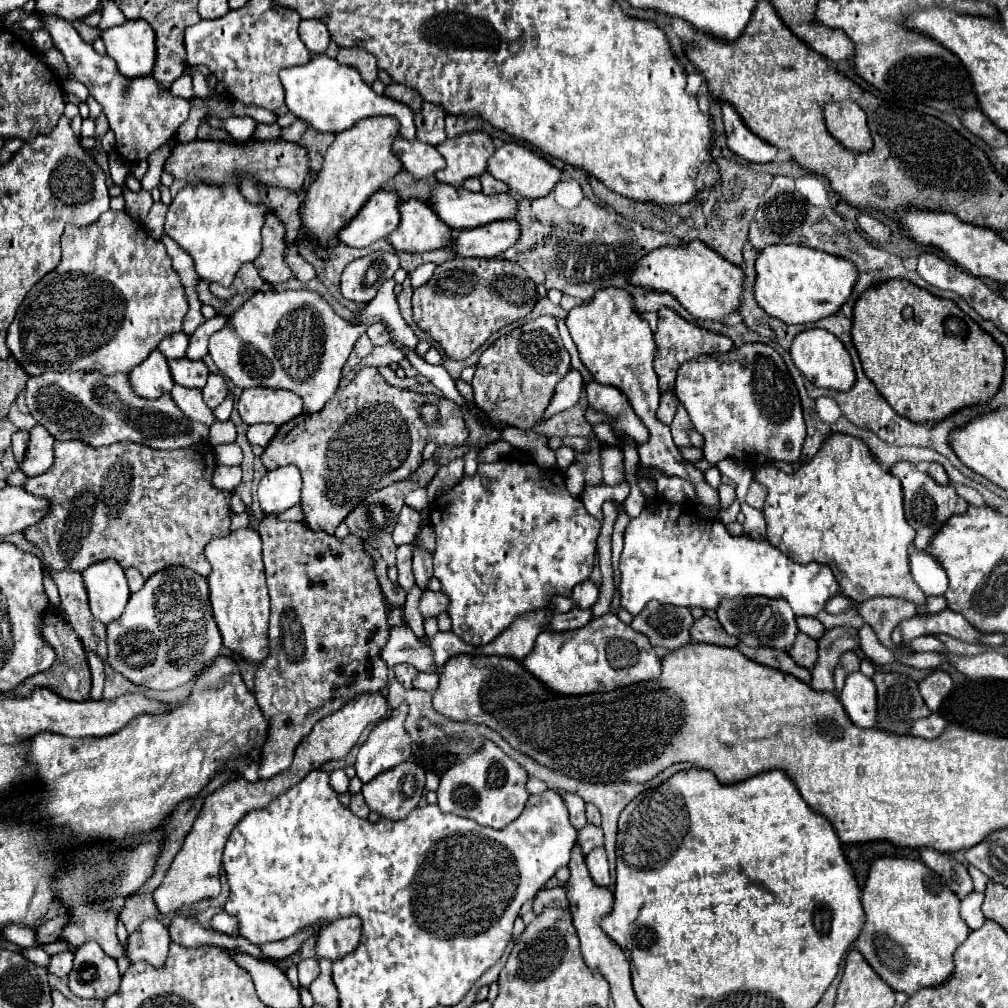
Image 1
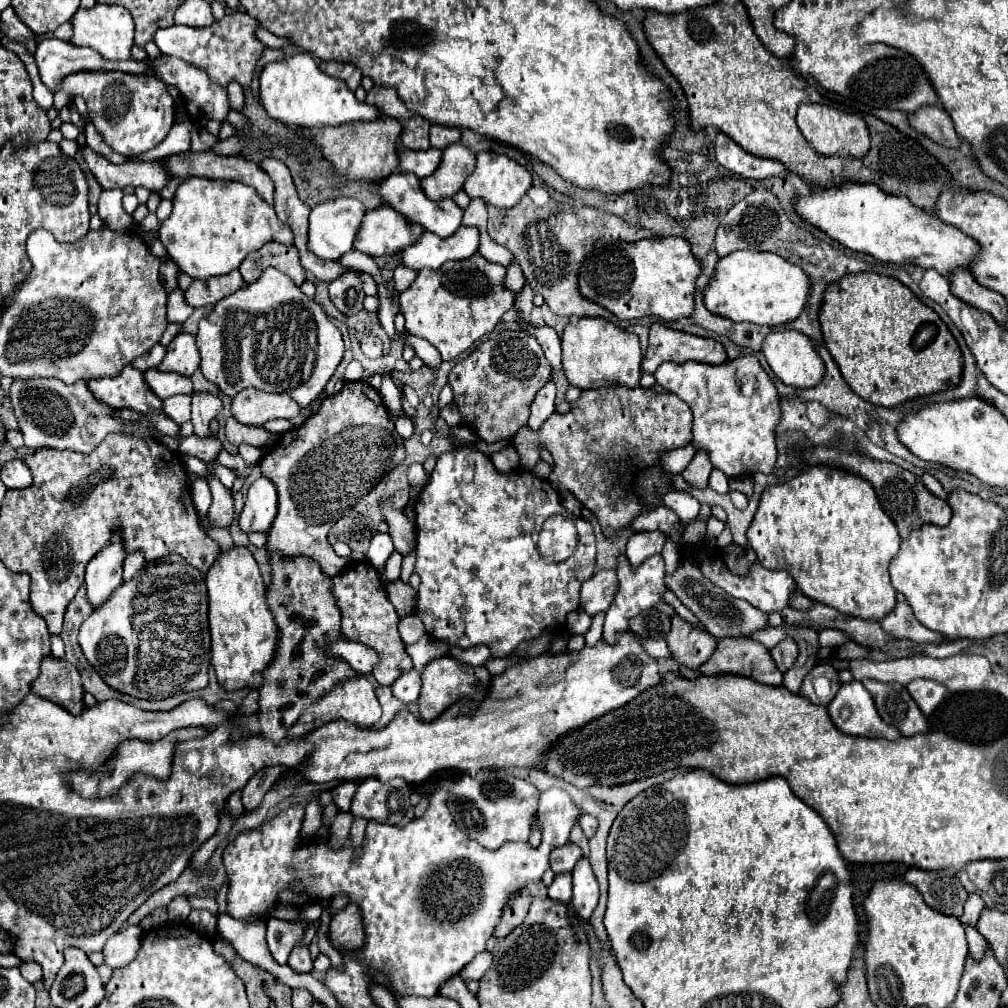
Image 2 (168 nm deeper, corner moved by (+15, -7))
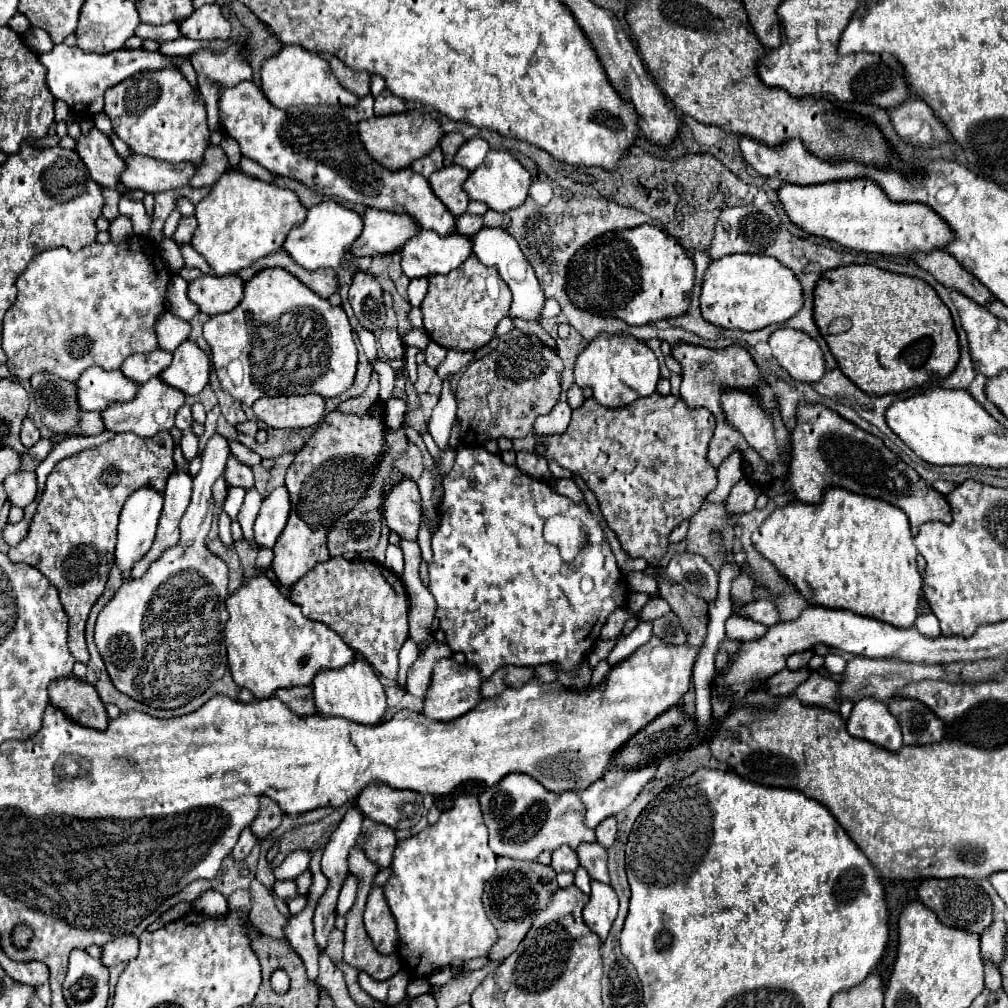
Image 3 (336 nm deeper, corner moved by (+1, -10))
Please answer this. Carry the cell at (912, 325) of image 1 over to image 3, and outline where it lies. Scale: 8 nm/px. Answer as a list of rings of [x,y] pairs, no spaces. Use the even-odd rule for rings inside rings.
[[[855,264],[825,272],[823,280],[815,288],[815,320],[831,354],[839,362],[841,372],[871,396],[905,392],[915,386],[923,386],[933,376],[947,378],[959,362],[959,338],[949,308],[929,284],[913,276],[893,274],[869,264]],[[839,318],[847,318],[851,326],[845,332],[831,334],[829,326]]]

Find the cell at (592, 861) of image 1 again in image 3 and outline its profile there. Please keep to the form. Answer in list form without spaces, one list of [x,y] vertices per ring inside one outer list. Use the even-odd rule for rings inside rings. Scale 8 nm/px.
[[[593,880],[591,882],[591,896],[589,898],[591,900],[583,908],[583,918],[585,918],[587,926],[595,934],[599,934],[601,940],[605,940],[607,932],[609,932],[615,916],[617,916],[617,908],[619,908],[615,890],[609,884]]]

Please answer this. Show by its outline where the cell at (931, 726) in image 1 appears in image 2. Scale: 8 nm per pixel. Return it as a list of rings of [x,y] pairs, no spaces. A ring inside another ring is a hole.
[[[859,681],[841,685],[839,693],[829,703],[827,709],[829,709],[833,723],[847,735],[881,737],[881,739],[889,739],[889,741],[895,741],[901,737],[897,733],[897,729],[891,729],[889,725],[885,725],[885,721],[881,721],[871,693],[865,691],[865,687]],[[841,707],[849,707],[849,711],[851,711],[847,721],[843,721],[839,715]]]

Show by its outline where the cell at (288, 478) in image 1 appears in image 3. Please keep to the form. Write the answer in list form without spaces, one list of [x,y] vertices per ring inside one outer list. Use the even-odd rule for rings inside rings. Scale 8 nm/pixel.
[[[279,486],[275,490],[271,490],[271,494],[263,500],[261,510],[257,514],[255,520],[255,540],[261,546],[269,546],[273,548],[275,540],[279,538],[279,534],[283,532],[287,518],[289,518],[289,492],[285,486]]]

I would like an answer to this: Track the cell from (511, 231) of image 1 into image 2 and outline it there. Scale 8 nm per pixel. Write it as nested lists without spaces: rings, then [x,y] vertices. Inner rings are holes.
[[[461,227],[447,239],[441,239],[429,231],[421,235],[413,245],[401,249],[401,263],[409,269],[421,271],[423,267],[439,269],[445,261],[467,259],[479,249],[479,231],[475,227]]]

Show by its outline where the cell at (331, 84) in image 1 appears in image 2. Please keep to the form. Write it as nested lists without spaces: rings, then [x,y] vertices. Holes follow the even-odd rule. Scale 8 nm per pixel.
[[[297,53],[281,61],[267,63],[259,77],[259,97],[263,107],[273,119],[279,119],[285,125],[321,129],[329,125],[343,125],[351,121],[369,121],[379,117],[379,111],[373,105],[359,103],[353,91],[341,79],[329,77],[323,73],[309,53]]]

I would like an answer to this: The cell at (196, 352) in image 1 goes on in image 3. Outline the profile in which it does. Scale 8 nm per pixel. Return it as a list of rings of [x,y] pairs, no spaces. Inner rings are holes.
[[[185,340],[175,352],[173,362],[161,374],[161,380],[185,394],[199,394],[209,380],[209,356],[195,342]]]

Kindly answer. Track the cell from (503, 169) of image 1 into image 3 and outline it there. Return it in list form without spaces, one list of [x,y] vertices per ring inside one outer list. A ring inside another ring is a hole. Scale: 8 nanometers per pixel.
[[[491,150],[487,154],[485,162],[471,172],[471,176],[467,178],[463,188],[471,200],[485,202],[489,208],[493,208],[497,212],[507,212],[507,210],[519,208],[525,202],[525,198],[529,196],[531,184],[533,184],[533,176],[509,152]]]

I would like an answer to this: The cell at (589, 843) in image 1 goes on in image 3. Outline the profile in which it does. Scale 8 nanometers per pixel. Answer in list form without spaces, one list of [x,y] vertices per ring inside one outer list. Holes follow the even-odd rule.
[[[561,846],[553,852],[553,860],[551,860],[551,868],[555,872],[575,872],[579,868],[579,856],[577,850],[573,850],[571,846]]]

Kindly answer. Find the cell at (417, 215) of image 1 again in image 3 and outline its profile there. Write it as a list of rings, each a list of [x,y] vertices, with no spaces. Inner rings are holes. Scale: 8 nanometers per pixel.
[[[369,208],[363,216],[365,228],[359,240],[351,246],[353,256],[383,256],[399,252],[407,240],[411,240],[421,228],[411,216],[395,216],[395,212],[383,212]]]

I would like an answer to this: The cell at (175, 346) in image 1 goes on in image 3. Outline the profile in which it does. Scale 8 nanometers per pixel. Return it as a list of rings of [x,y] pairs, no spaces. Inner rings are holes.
[[[157,350],[157,352],[149,352],[147,356],[129,356],[121,370],[127,378],[131,380],[139,380],[141,384],[147,382],[149,378],[153,376],[159,376],[167,364],[171,364],[173,360],[173,354],[171,352],[165,352],[165,350]]]

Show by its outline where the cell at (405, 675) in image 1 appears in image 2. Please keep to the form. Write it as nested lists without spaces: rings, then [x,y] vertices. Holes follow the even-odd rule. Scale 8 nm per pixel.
[[[367,561],[347,565],[337,577],[333,577],[333,595],[341,611],[343,635],[351,641],[371,645],[377,651],[379,663],[373,667],[373,677],[379,685],[391,685],[403,671],[411,667],[411,657],[403,649],[403,641],[397,631],[399,617],[395,613],[395,607],[387,599],[385,583],[381,581],[379,571],[371,567]]]

